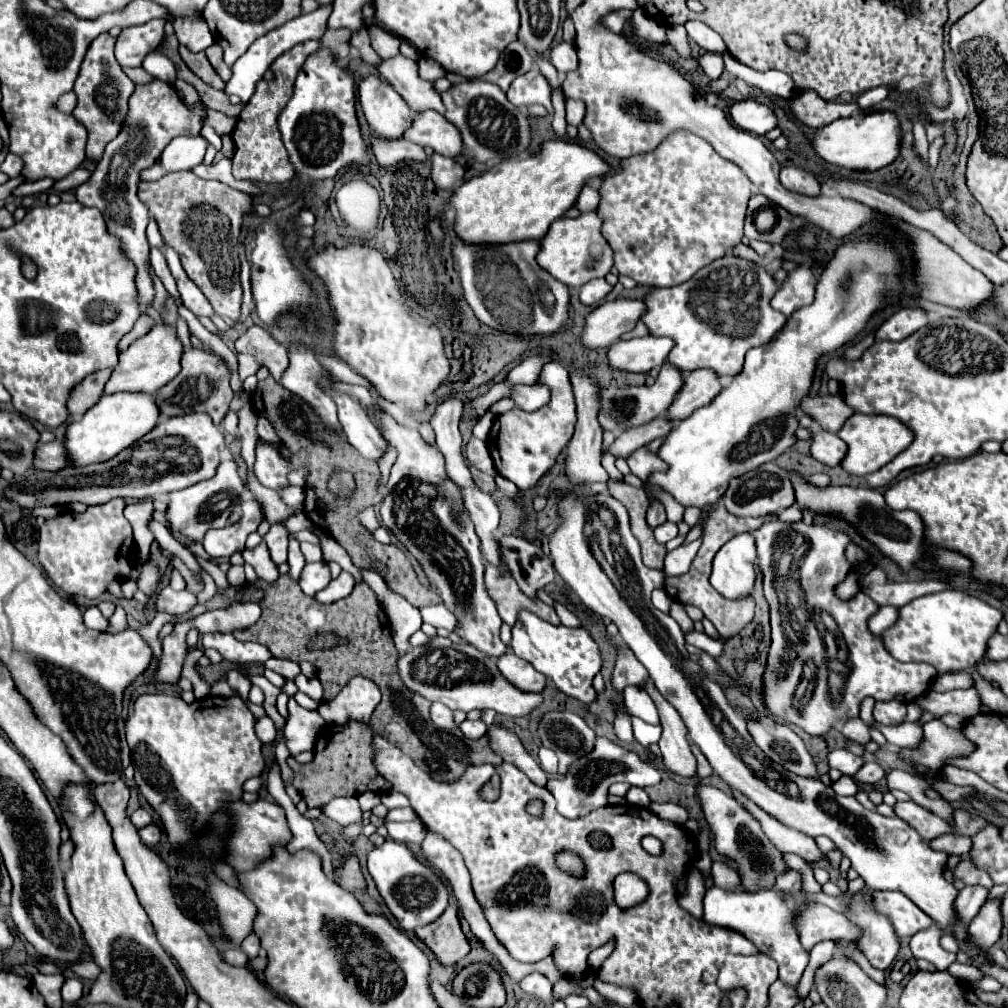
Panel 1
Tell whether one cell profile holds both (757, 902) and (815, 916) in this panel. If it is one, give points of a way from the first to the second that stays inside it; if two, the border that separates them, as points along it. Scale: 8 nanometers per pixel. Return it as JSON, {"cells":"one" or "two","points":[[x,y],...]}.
{"cells":"two","points":[[809,952],[800,943],[799,934],[795,930],[793,923],[794,913],[797,913],[800,907],[808,904],[828,906],[843,912]]}

